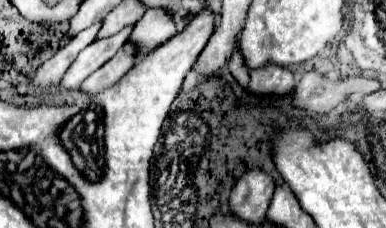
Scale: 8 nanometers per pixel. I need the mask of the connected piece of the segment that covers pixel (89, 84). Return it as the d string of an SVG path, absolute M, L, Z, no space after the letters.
M126 42L120 48L120 52L112 60L108 60L104 68L98 68L92 76L88 76L80 88L88 94L98 94L104 88L116 84L134 66L134 62L136 62L136 50L130 42Z

